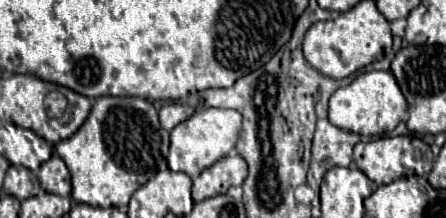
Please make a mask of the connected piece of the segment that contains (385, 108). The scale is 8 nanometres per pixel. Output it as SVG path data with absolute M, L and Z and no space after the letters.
M390 70L366 72L332 94L328 118L334 126L360 136L384 136L390 134L400 122L407 120L408 104Z

